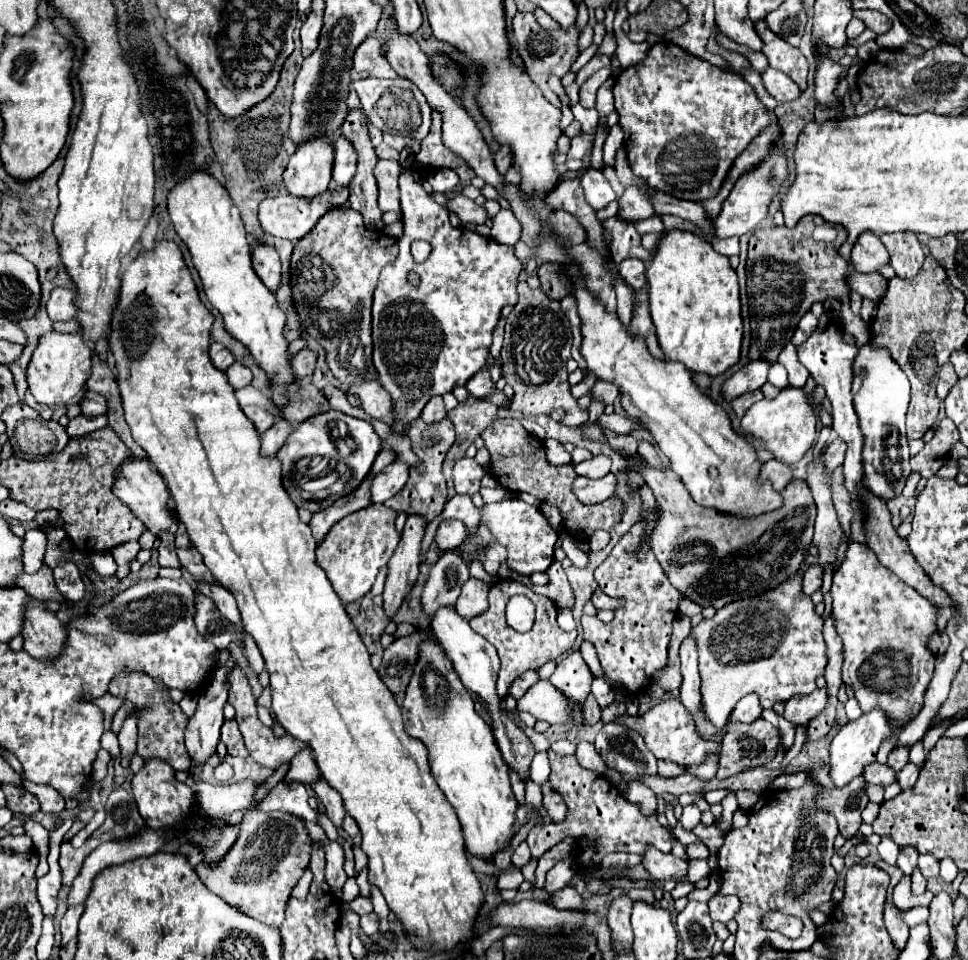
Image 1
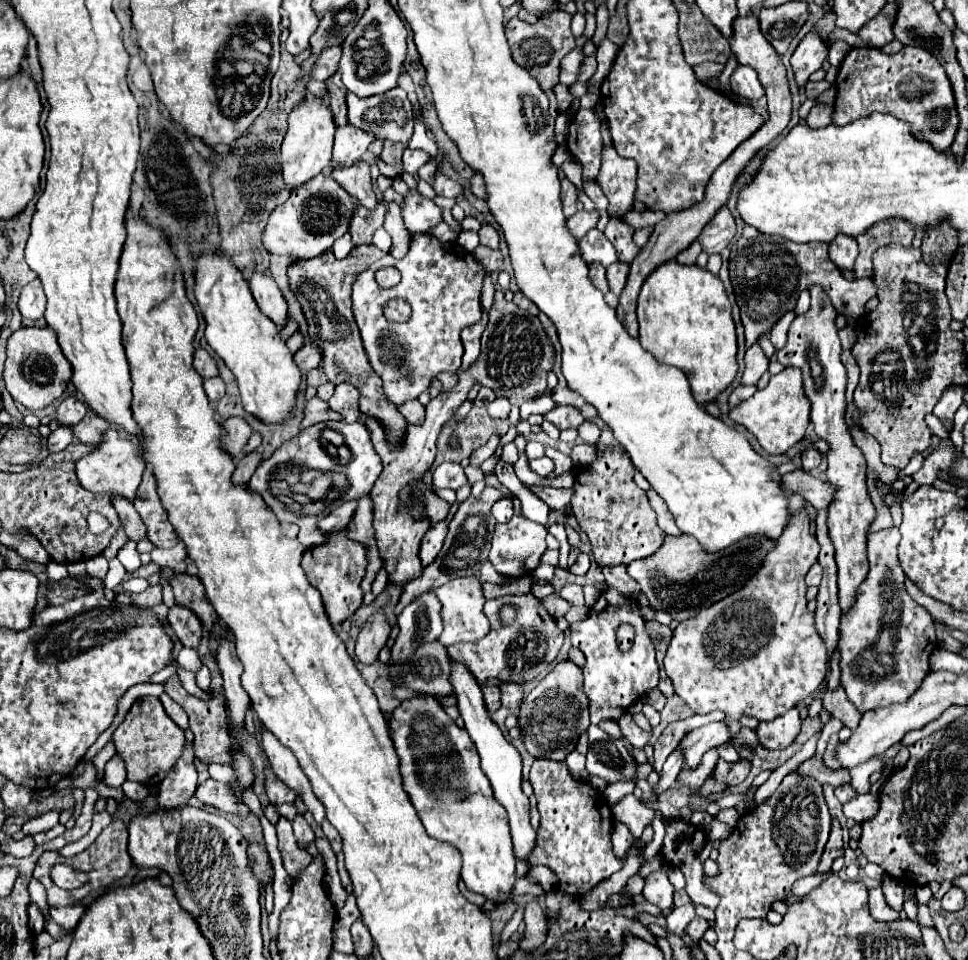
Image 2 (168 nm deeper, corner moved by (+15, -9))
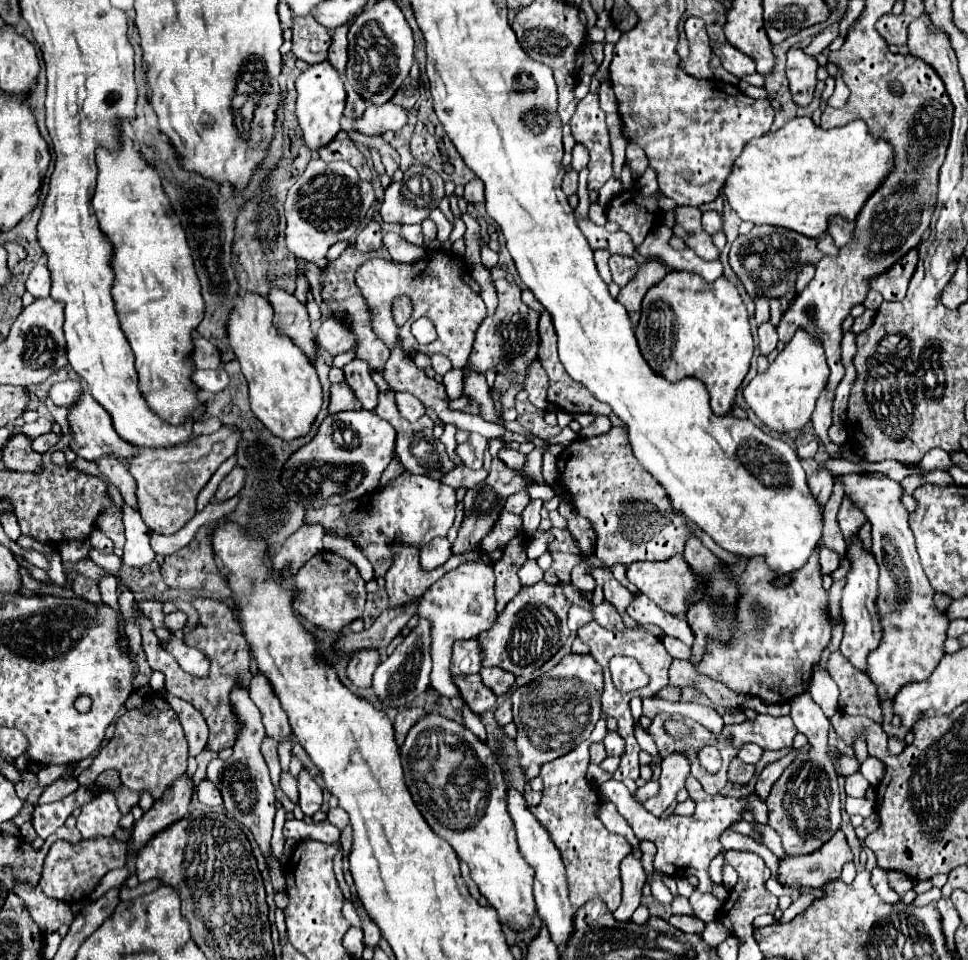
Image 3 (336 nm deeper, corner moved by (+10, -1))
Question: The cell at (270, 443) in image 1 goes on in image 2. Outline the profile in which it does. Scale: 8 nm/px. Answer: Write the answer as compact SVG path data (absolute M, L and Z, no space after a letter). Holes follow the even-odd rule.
M251 451L247 453L239 463L237 463L237 469L233 473L233 483L249 483L255 467L261 463L261 453L259 451Z

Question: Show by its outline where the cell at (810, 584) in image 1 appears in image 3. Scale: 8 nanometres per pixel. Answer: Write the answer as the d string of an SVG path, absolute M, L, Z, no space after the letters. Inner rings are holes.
M828 547L820 549L820 565L822 565L822 573L830 575L840 567L840 553Z

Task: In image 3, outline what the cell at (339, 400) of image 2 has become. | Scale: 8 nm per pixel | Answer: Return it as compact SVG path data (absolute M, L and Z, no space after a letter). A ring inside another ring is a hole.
M354 357L348 365L344 365L344 373L346 373L346 381L354 389L356 397L362 401L362 407L368 411L374 411L374 407L378 405L378 393L380 391L370 377L368 363Z

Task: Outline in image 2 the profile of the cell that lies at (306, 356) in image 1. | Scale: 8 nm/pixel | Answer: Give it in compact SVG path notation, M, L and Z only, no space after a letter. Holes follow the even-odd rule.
M309 343L309 345L303 345L293 355L293 359L295 359L295 365L301 369L301 373L307 373L307 371L311 371L313 367L317 367L321 363L321 353L319 353L319 349L315 345Z

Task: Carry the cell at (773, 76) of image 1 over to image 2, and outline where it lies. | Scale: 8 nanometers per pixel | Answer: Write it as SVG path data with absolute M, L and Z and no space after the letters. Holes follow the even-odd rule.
M739 65L735 69L735 73L731 75L731 91L735 95L741 95L741 97L749 99L749 101L757 101L757 99L765 97L763 85L759 83L755 69L745 67L745 65Z

